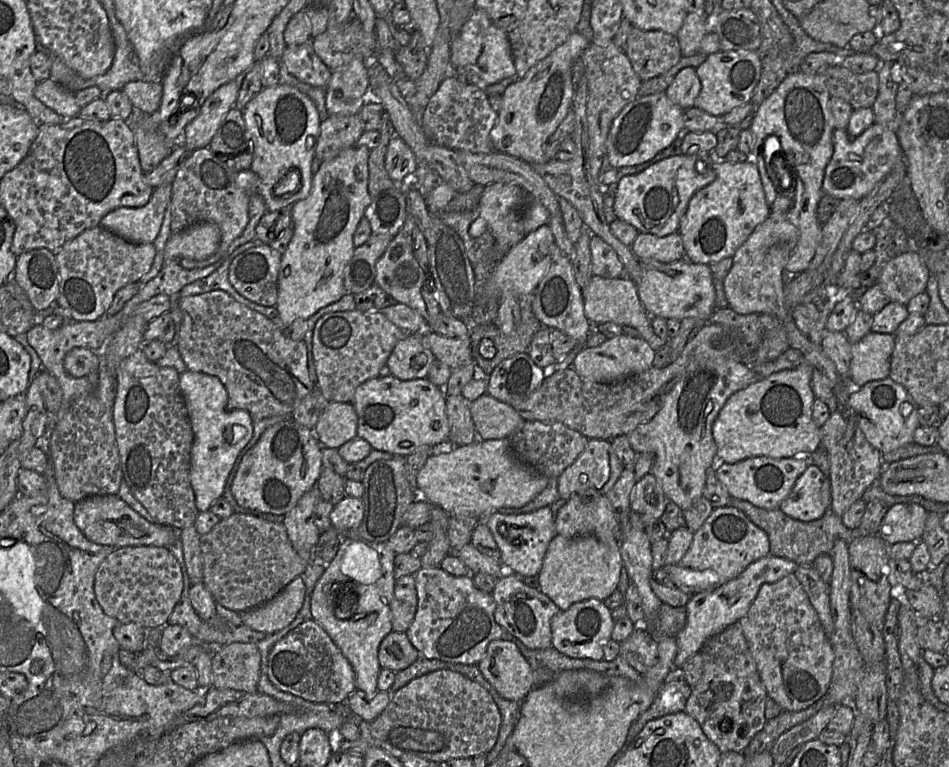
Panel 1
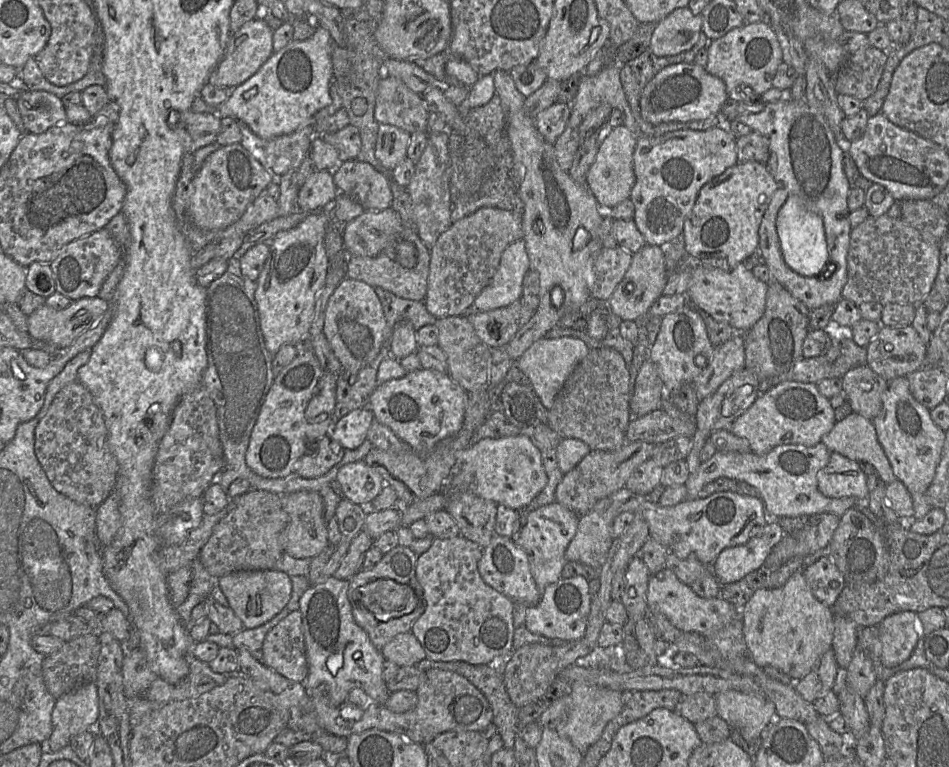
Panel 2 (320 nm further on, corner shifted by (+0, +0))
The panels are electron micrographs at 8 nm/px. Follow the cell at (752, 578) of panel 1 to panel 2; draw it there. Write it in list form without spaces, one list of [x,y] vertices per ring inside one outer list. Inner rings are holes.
[[[779,523],[766,524],[742,545],[723,550],[712,564],[712,571],[723,587],[736,583],[758,570],[785,535]]]

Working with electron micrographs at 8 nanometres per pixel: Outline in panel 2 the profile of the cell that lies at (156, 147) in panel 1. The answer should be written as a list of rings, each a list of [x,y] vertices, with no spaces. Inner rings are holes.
[[[191,110],[181,112],[178,118],[184,123],[190,135],[188,154],[216,141],[221,128],[221,118],[210,113],[195,113]]]

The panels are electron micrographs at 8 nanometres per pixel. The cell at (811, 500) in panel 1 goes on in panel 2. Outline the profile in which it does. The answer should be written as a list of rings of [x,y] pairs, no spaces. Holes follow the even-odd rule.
[[[836,452],[831,453],[827,465],[818,471],[817,486],[828,498],[852,497],[865,502],[869,495],[861,464]]]

